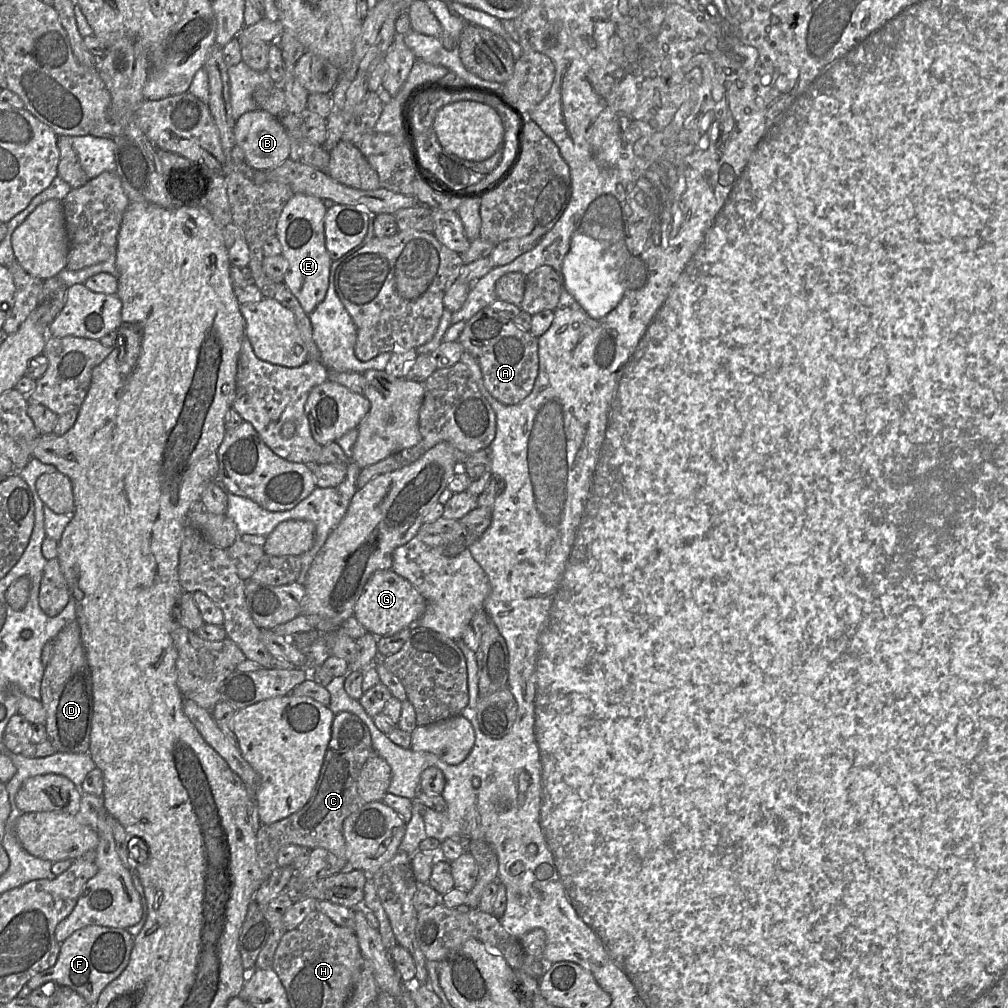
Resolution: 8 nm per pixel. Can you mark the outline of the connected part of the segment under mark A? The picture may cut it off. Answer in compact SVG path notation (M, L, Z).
M486 307L465 322L458 342L476 359L487 390L498 401L515 405L531 393L538 376L539 355L538 338L530 331L522 330L513 320Z

